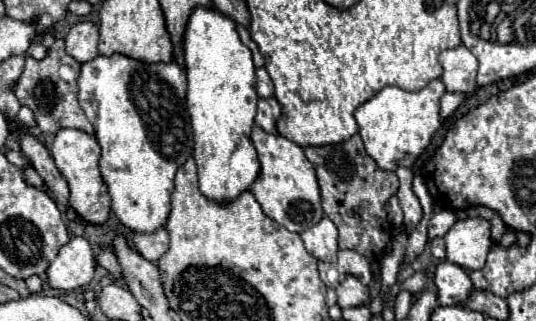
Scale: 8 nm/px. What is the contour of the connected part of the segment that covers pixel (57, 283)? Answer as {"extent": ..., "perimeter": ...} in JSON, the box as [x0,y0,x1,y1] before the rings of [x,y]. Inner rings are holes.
{"extent":[47,237,95,291],"perimeter":[[[71,237],[71,241],[59,249],[59,255],[47,269],[49,285],[55,289],[61,289],[61,291],[73,291],[77,287],[87,285],[93,279],[93,273],[95,273],[95,255],[85,237]]]}

